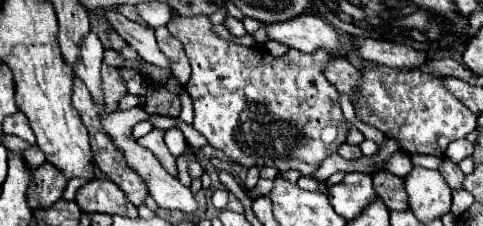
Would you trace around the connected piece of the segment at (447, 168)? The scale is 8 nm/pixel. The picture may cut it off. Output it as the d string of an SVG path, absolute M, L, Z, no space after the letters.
M443 158L437 170L439 170L441 176L447 180L449 188L453 188L453 190L459 190L459 188L461 188L461 182L463 182L463 176L465 176L465 174L463 174L463 172L459 170L459 166L453 164L449 158Z

